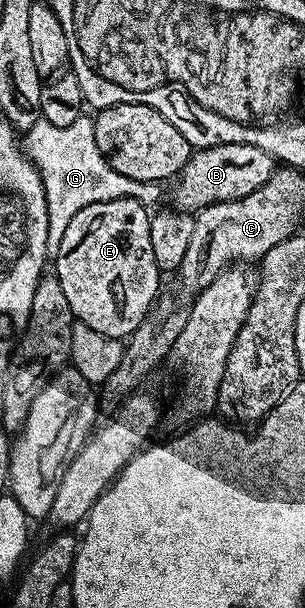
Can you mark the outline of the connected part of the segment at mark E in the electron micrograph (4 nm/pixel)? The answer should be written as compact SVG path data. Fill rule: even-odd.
M128 197L93 203L73 215L69 227L65 227L65 235L61 235L61 243L53 251L53 276L65 290L65 299L69 299L76 321L93 327L93 331L101 331L106 337L126 339L152 312L151 304L159 293L161 274L157 259L153 259L153 243L149 240L151 219L148 206Z

